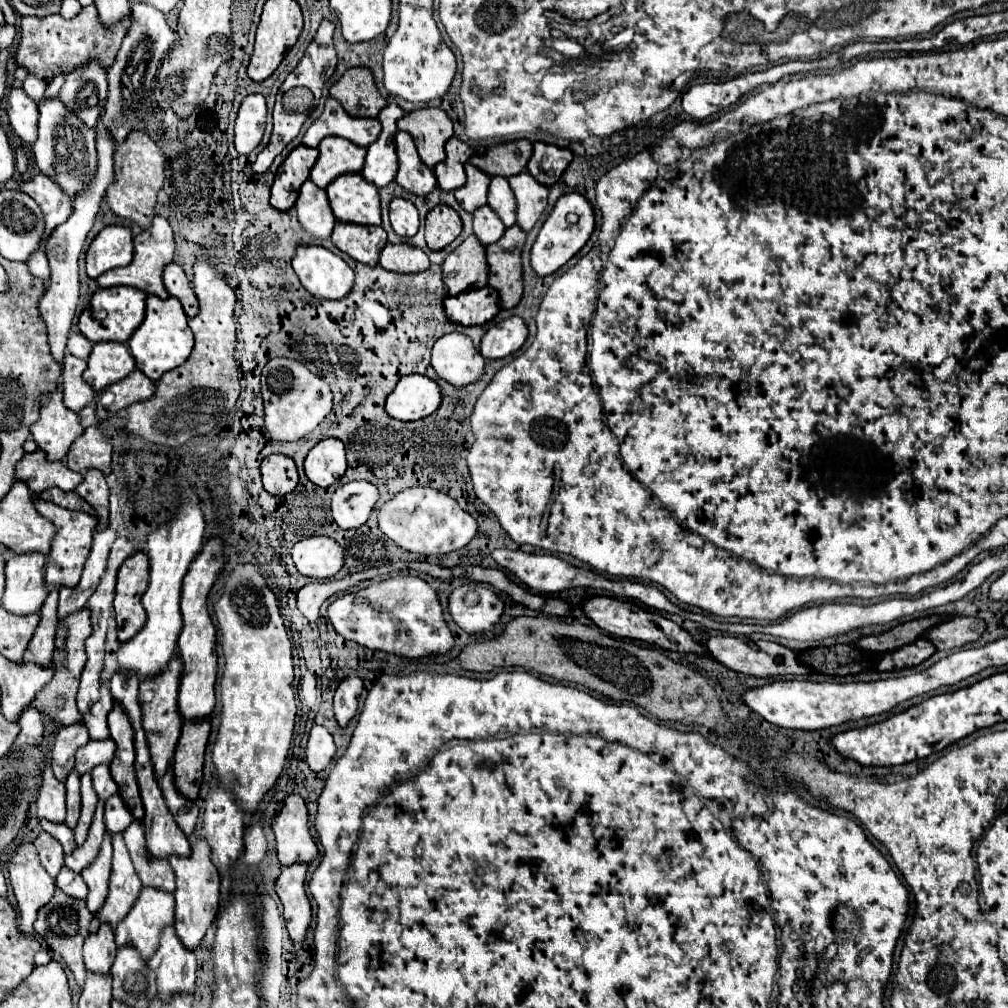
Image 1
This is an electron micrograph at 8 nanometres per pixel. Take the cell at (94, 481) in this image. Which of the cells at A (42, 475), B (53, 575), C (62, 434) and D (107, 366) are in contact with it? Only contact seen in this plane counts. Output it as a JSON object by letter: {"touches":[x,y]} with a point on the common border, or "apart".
{"A":{"touches":[80,482]},"B":{"touches":[97,522]},"C":"apart","D":"apart"}

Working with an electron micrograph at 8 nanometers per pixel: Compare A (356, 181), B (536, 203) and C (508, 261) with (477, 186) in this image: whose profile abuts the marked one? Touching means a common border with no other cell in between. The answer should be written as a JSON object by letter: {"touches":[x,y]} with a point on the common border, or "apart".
{"A":"apart","B":"apart","C":"apart"}

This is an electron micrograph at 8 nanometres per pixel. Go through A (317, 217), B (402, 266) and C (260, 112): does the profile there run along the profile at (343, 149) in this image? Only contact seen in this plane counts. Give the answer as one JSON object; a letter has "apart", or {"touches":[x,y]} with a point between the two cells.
{"A":{"touches":[316,184]},"B":"apart","C":"apart"}

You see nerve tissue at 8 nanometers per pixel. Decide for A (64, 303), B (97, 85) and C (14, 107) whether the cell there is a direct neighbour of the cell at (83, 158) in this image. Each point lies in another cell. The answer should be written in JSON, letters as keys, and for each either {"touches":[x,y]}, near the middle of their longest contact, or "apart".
{"A":{"touches":[96,167]},"B":{"touches":[75,114]},"C":{"touches":[37,124]}}

